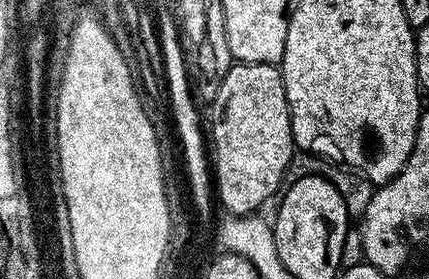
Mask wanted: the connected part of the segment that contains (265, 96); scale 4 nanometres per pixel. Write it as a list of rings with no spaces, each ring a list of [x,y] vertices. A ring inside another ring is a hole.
[[[234,63],[217,92],[216,108],[221,108],[221,118],[213,125],[211,157],[215,162],[215,193],[225,204],[229,215],[253,215],[277,188],[282,188],[281,180],[289,169],[289,160],[295,154],[293,128],[287,103],[287,91],[281,78],[281,70],[275,65],[263,63]]]

